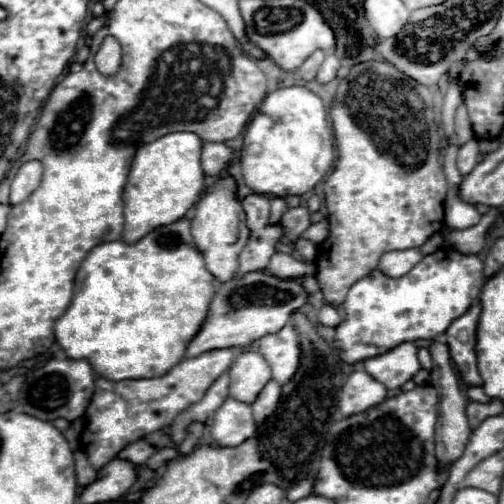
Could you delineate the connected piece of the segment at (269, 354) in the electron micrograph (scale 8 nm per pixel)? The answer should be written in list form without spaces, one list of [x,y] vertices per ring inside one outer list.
[[[289,323],[287,327],[283,327],[283,331],[259,339],[259,353],[267,359],[273,371],[273,379],[279,385],[285,385],[287,381],[293,379],[293,375],[299,369],[299,357],[301,357],[299,333]]]

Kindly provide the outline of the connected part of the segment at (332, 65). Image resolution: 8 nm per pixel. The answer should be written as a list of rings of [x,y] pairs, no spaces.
[[[329,53],[329,55],[325,57],[319,73],[317,73],[317,81],[319,81],[319,83],[329,83],[329,81],[333,81],[333,79],[337,77],[337,71],[339,71],[339,59]]]

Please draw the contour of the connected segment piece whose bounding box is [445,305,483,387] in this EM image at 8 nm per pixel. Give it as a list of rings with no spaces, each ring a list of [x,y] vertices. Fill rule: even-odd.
[[[473,305],[463,317],[455,319],[447,333],[445,343],[449,345],[451,359],[457,365],[461,381],[467,387],[483,385],[481,375],[477,371],[477,359],[475,359],[475,323],[479,319],[479,305]]]

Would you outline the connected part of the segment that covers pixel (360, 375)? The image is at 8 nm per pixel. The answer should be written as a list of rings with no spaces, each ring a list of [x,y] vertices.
[[[353,371],[341,389],[339,395],[339,411],[343,417],[351,417],[363,413],[387,399],[387,389],[383,383],[373,379],[365,371]]]

